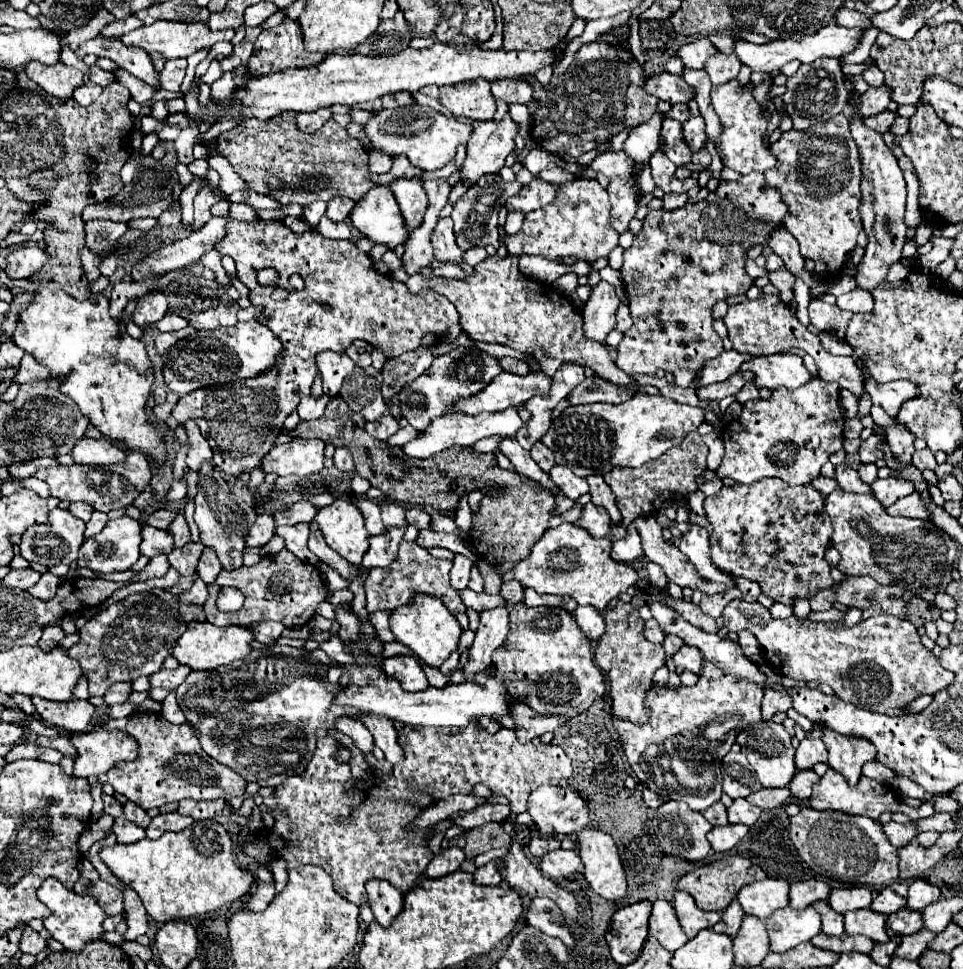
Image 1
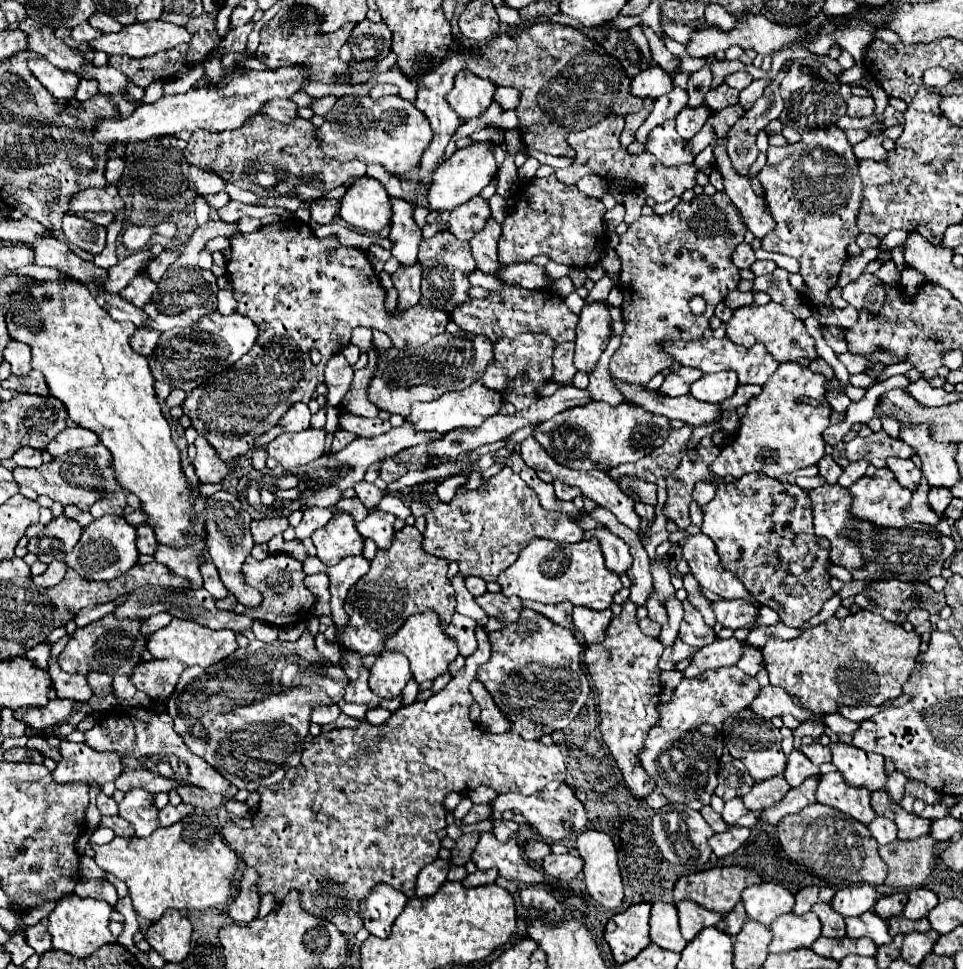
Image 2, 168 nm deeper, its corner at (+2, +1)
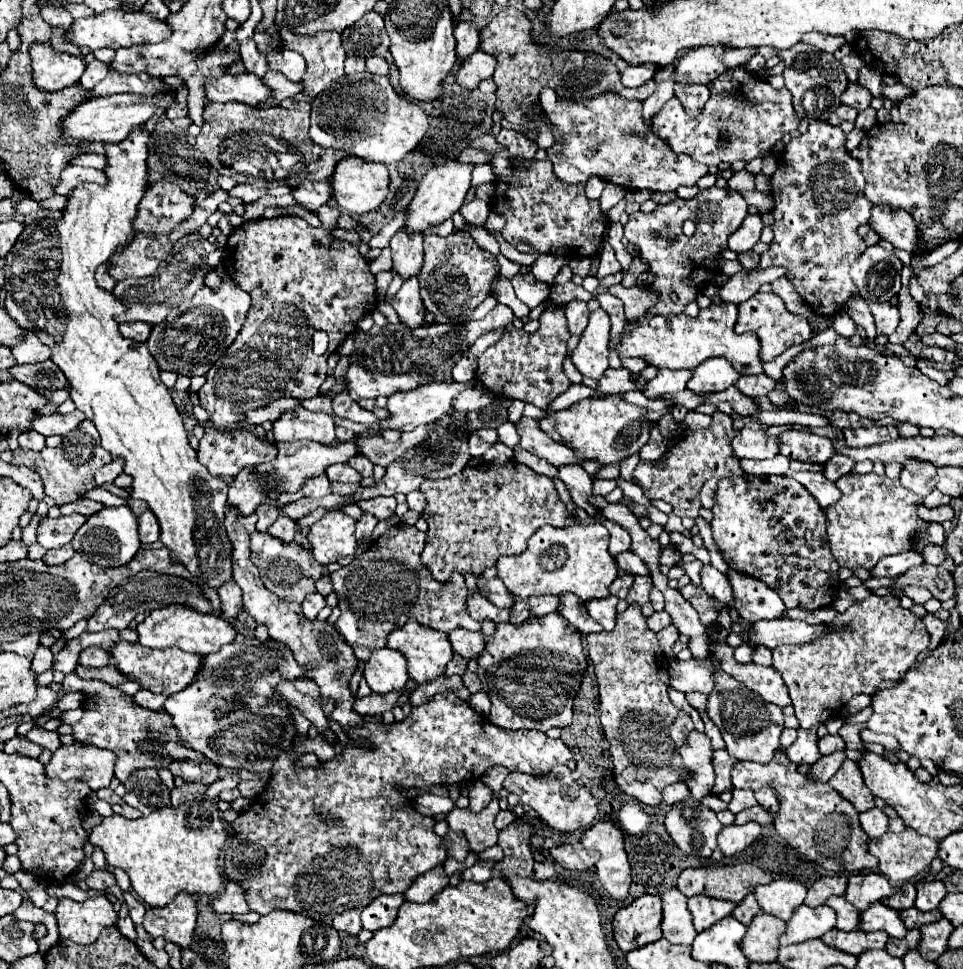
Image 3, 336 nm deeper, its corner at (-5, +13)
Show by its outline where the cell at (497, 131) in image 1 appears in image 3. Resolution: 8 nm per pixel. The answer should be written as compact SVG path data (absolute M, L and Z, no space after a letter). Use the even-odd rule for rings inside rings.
M447 158L445 164L431 168L423 180L417 186L417 192L407 206L407 218L405 218L405 232L407 234L423 234L431 226L437 226L445 220L449 220L463 204L467 192L469 192L469 182L471 182L471 170L473 164L461 164L453 158Z

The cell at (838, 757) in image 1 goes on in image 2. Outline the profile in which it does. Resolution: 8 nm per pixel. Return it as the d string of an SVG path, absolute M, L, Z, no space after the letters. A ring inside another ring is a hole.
M832 742L830 752L832 764L844 776L848 786L864 786L870 792L886 790L884 758L880 754L860 752L860 748L844 742Z

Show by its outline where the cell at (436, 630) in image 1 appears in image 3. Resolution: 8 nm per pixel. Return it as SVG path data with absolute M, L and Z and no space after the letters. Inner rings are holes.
M407 620L407 624L403 624L401 628L391 630L387 636L387 646L401 652L407 658L407 674L417 684L425 684L433 678L441 676L445 672L445 666L453 658L453 650L447 640L447 634L427 628L427 626L421 626L417 620Z

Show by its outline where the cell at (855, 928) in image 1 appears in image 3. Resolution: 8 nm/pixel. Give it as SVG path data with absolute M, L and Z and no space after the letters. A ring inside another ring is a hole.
M881 902L869 906L867 910L861 912L861 926L863 932L873 932L873 930L885 930L891 938L903 938L907 934L907 928L903 920L899 918L899 912L893 912L891 908L883 906Z

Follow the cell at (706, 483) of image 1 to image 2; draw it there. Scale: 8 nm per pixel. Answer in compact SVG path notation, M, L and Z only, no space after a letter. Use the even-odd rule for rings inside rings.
M700 482L700 484L696 484L692 496L694 496L694 500L700 506L704 506L704 504L708 504L714 498L714 492L716 492L716 484L712 484L712 482Z

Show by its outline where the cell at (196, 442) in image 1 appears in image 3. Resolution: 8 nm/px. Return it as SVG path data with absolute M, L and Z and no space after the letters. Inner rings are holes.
M207 426L205 436L201 438L199 450L197 450L197 458L203 462L203 466L207 466L209 472L219 478L233 478L233 476L237 476L239 470L243 470L247 466L271 462L275 456L277 456L277 446L273 442L263 440L245 428L237 428L231 432L219 432L213 426Z

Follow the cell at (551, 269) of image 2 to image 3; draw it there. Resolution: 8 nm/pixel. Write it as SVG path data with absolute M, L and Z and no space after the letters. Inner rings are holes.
M541 254L539 262L535 262L531 266L531 274L537 278L537 280L543 280L547 284L553 284L553 278L557 276L559 268L565 264L563 258L559 256L553 256L553 254Z

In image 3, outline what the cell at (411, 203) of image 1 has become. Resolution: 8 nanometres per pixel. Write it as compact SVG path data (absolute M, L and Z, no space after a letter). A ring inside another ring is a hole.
M403 228L391 238L391 254L393 254L393 272L397 272L403 280L409 280L419 274L423 266L423 236L407 234Z

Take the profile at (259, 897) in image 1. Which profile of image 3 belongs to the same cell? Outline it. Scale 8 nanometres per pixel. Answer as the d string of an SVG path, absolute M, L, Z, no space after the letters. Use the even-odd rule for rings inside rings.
M227 882L225 888L211 900L211 906L215 912L225 914L245 914L249 912L249 906L245 902L245 894L235 882Z

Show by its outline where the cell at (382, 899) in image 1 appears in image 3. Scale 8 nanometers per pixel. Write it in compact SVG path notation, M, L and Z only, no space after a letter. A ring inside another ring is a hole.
M403 894L393 896L377 896L363 912L361 912L361 924L365 930L377 932L381 928L387 928L395 922L399 906L403 904Z

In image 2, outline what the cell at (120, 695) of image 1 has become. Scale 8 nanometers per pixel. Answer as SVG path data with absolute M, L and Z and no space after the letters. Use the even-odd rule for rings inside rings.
M94 672L94 674L88 674L86 680L88 680L88 686L92 688L92 692L98 694L100 698L112 694L112 676L102 674L102 672Z

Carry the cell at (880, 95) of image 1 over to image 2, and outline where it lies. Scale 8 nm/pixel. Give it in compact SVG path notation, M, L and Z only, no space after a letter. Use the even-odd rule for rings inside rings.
M852 96L848 100L848 114L850 116L870 116L874 114L874 98L872 96Z

